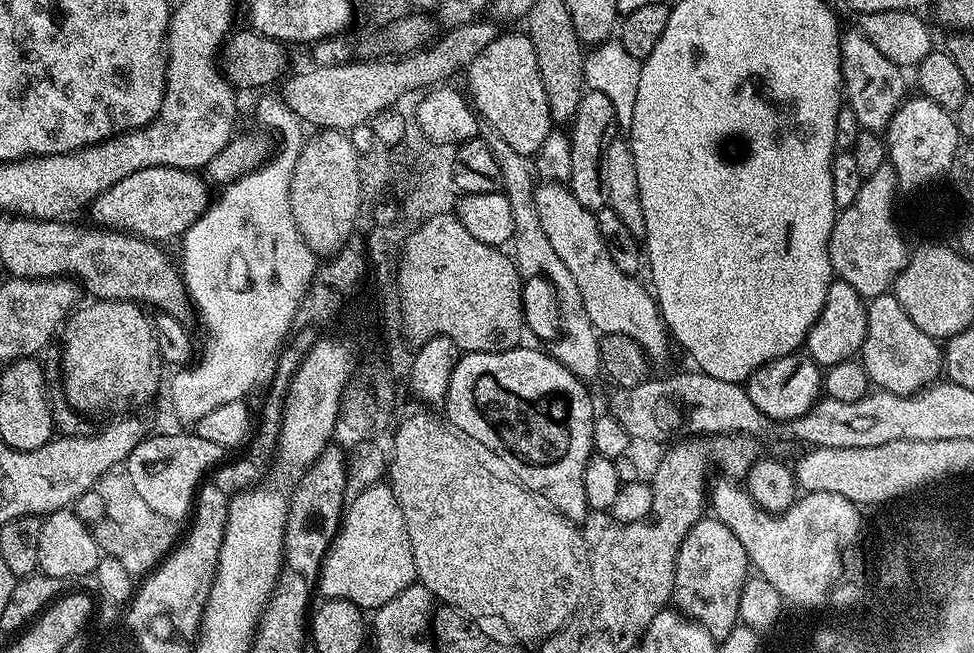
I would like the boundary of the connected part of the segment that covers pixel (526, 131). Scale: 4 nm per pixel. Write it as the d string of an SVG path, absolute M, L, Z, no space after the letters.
M523 31L497 34L494 42L469 62L466 75L466 92L479 119L498 130L503 141L518 154L535 157L554 125L531 38Z

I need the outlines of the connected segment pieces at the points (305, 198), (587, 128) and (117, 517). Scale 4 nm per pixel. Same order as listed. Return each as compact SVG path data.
M329 128L313 131L300 148L298 162L294 166L294 178L290 178L290 210L306 246L310 246L310 250L318 258L342 251L344 243L351 238L352 232L354 234L360 204L356 179L361 165L361 153L356 151L351 135L346 132Z
M585 91L578 102L578 110L574 114L570 125L570 155L571 169L566 186L590 211L597 213L605 207L604 179L602 178L602 158L608 141L617 135L618 127L614 112L614 105L605 94Z
M111 472L98 478L93 491L96 491L106 502L106 514L119 523L121 531L124 532L124 555L120 561L126 570L134 578L142 578L153 571L167 556L175 545L174 538L175 523L163 518L154 510L150 510L141 497L139 497L133 484L130 482L130 476L126 472Z

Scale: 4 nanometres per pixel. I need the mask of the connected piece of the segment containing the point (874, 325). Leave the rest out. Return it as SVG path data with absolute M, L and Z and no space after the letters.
M895 294L873 296L866 307L866 338L860 347L858 359L869 381L879 391L893 392L899 396L913 396L920 389L927 388L942 372L941 345L910 322L910 314L902 310L902 302L898 302Z

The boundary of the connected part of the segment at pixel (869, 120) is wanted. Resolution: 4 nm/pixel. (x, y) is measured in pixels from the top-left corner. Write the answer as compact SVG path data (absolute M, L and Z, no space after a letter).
M857 30L845 31L840 38L840 78L842 96L846 106L854 110L861 129L865 132L883 133L892 119L900 103L906 99L904 92L904 76L902 68L886 58Z

